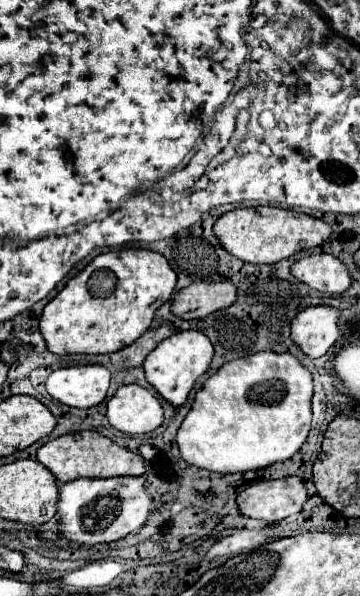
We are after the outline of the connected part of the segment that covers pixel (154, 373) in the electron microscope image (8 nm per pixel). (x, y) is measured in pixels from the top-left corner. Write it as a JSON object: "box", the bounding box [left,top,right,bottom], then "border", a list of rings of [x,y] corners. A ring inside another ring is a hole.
{"box":[144,330,214,406],"border":[[[184,330],[176,332],[170,338],[162,340],[144,360],[144,372],[146,380],[158,390],[162,398],[166,398],[172,406],[184,404],[188,392],[194,388],[194,382],[208,370],[210,360],[214,356],[214,348],[210,346],[210,340],[200,330]]]}

